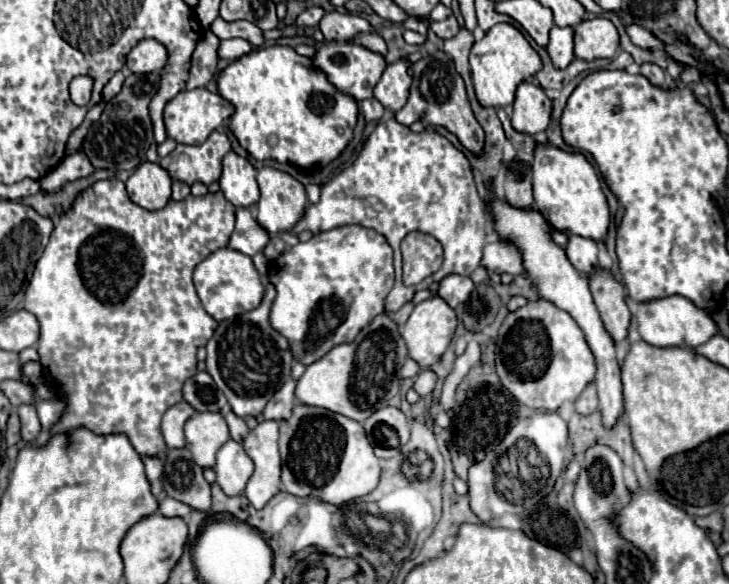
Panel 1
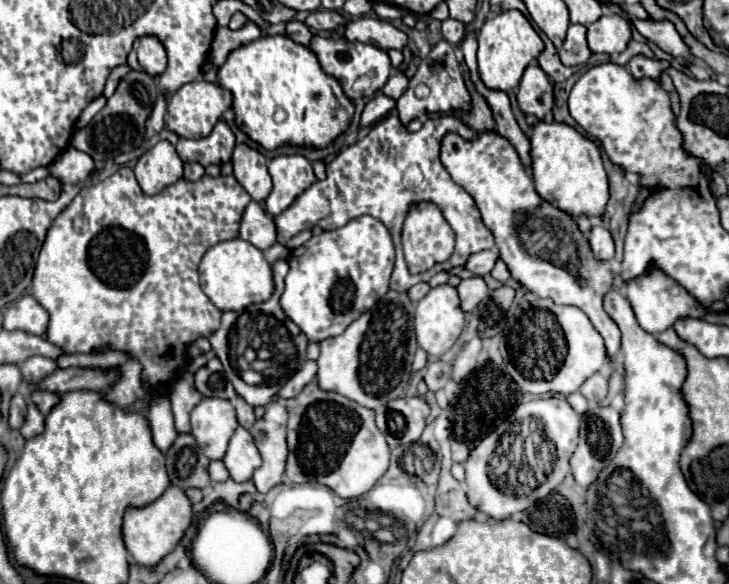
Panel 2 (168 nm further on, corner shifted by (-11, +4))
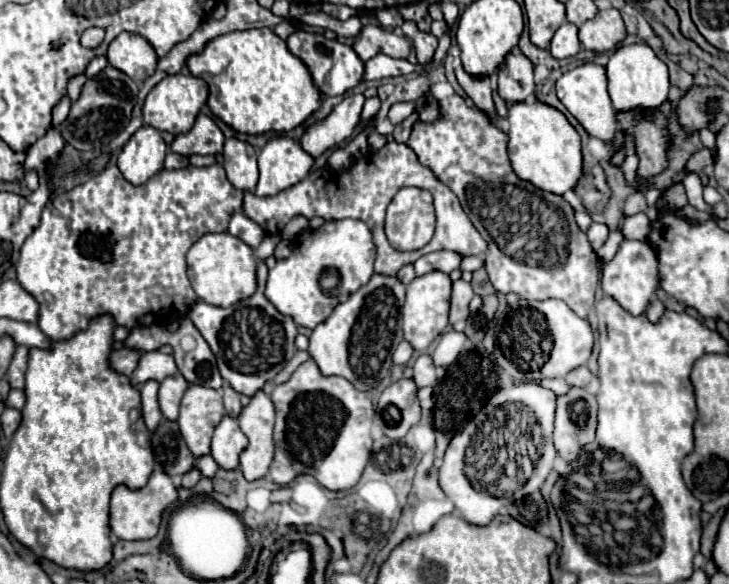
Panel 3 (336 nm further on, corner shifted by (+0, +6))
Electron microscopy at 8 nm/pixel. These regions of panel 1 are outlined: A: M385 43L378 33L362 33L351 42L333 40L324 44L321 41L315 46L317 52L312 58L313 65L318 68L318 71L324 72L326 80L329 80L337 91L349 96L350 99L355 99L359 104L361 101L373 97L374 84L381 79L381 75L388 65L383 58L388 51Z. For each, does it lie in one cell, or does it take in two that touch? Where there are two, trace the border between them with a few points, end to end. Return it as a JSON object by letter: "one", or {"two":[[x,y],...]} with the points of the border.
{"A":{"two":[[353,42],[364,45],[383,56]]}}

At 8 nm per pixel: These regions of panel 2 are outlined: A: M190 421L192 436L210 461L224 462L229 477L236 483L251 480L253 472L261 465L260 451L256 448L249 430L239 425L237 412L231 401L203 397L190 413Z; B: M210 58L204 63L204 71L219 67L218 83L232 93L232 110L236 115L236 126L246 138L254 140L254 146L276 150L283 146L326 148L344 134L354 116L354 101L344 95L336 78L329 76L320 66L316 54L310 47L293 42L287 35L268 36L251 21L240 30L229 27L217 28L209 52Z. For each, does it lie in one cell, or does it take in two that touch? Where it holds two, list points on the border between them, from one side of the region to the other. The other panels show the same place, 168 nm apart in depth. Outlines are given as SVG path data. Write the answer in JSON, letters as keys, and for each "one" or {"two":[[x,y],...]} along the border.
{"A":{"two":[[239,425],[232,432],[227,444],[227,450],[221,460]]},"B":{"two":[[263,35],[237,47],[219,67]]}}

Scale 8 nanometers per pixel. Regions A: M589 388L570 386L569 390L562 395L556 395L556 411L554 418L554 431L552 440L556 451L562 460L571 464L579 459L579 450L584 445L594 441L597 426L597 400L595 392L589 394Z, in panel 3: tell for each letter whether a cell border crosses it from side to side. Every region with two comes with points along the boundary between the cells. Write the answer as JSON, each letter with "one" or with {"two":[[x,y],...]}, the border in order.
{"A":"one"}

